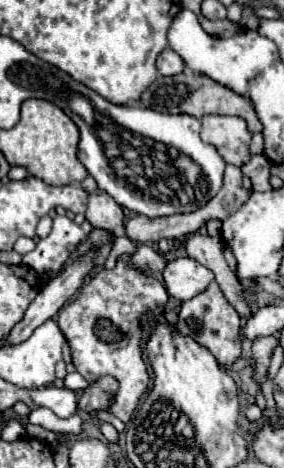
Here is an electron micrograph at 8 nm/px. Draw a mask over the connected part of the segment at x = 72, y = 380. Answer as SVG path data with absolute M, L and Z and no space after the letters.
M72 372L64 378L64 386L71 390L84 390L88 386L88 382L78 372Z

